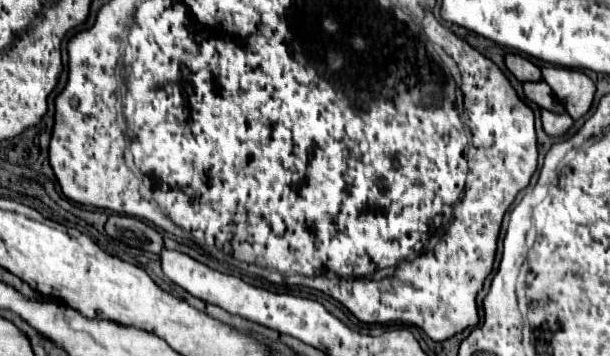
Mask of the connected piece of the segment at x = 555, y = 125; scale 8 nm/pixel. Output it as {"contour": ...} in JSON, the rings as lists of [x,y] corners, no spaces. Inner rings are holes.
{"contour":[[[541,109],[541,121],[543,121],[545,133],[553,137],[563,135],[573,125],[573,119],[567,113],[553,113],[547,109]]]}

